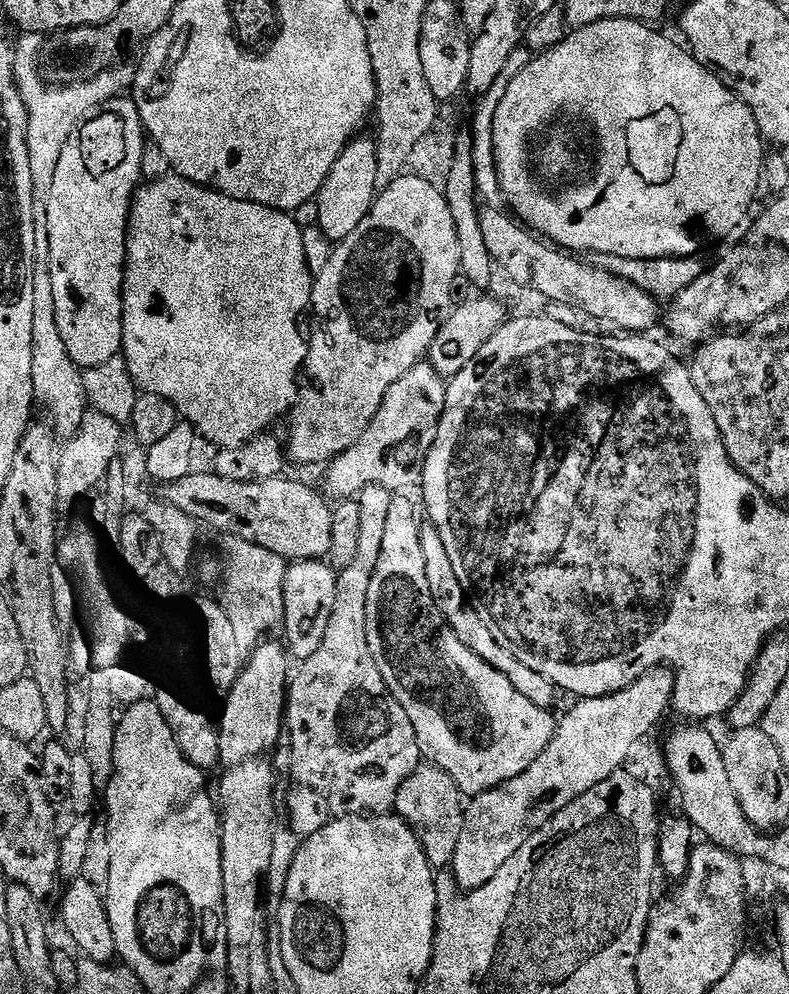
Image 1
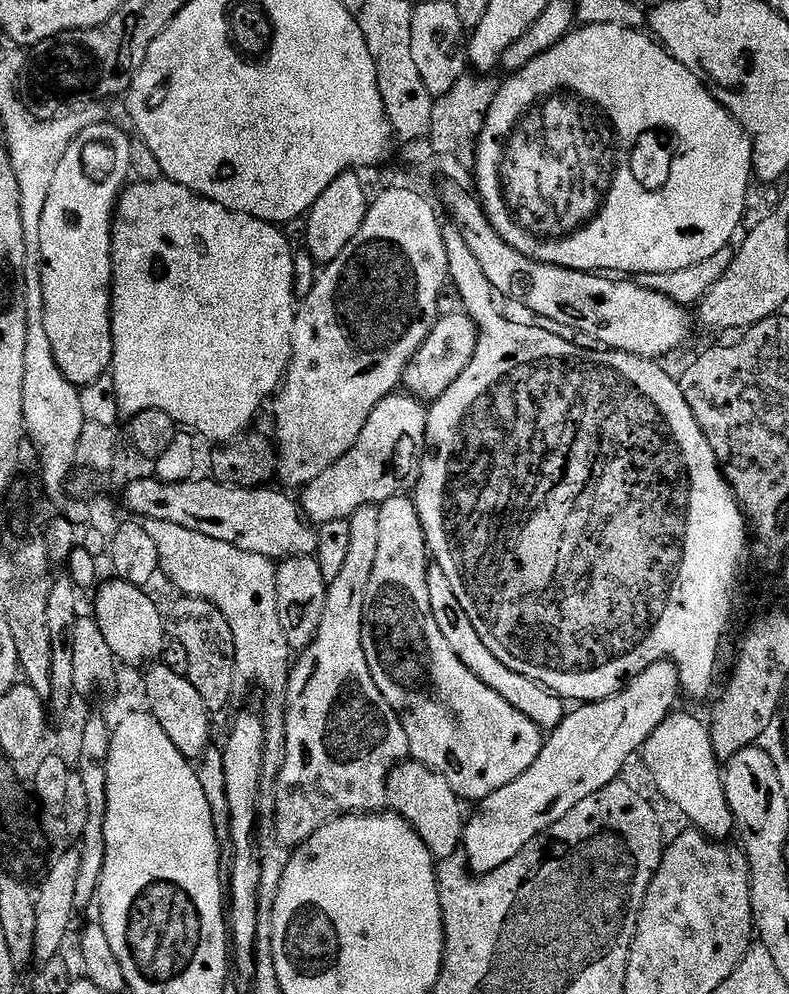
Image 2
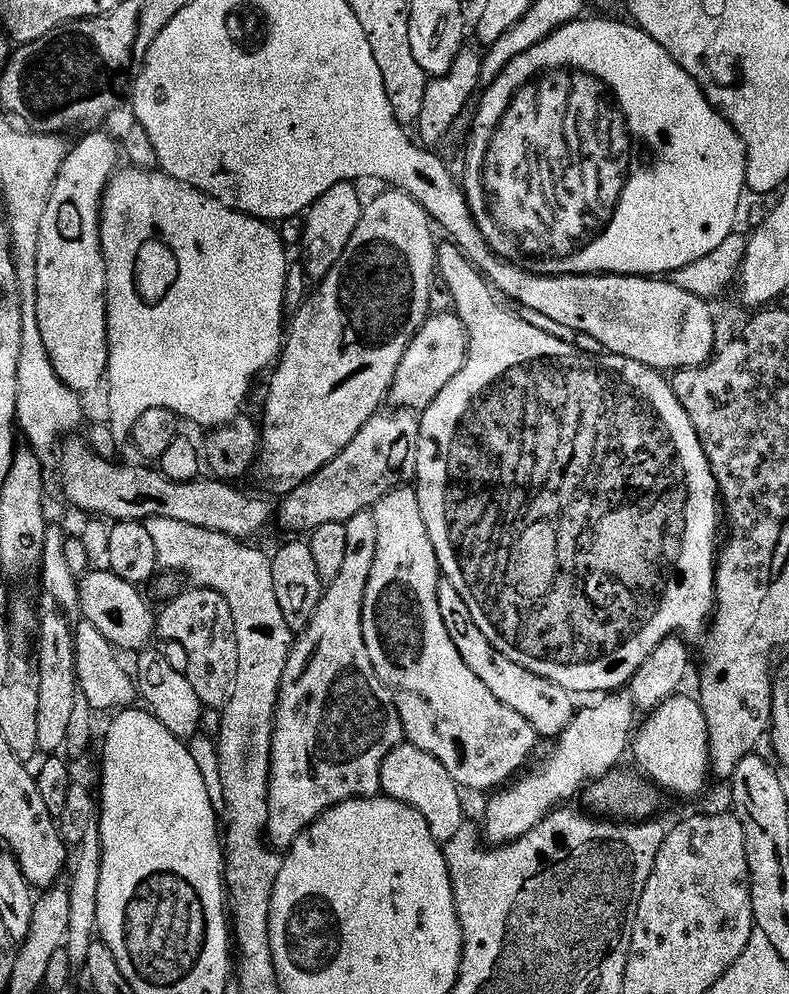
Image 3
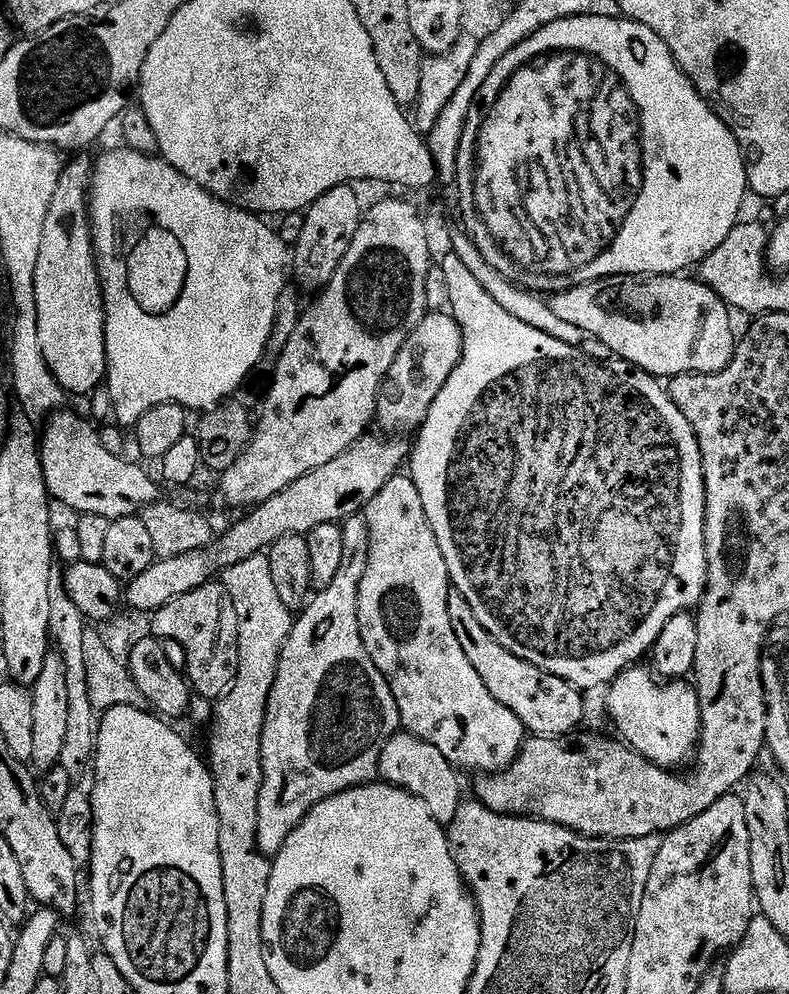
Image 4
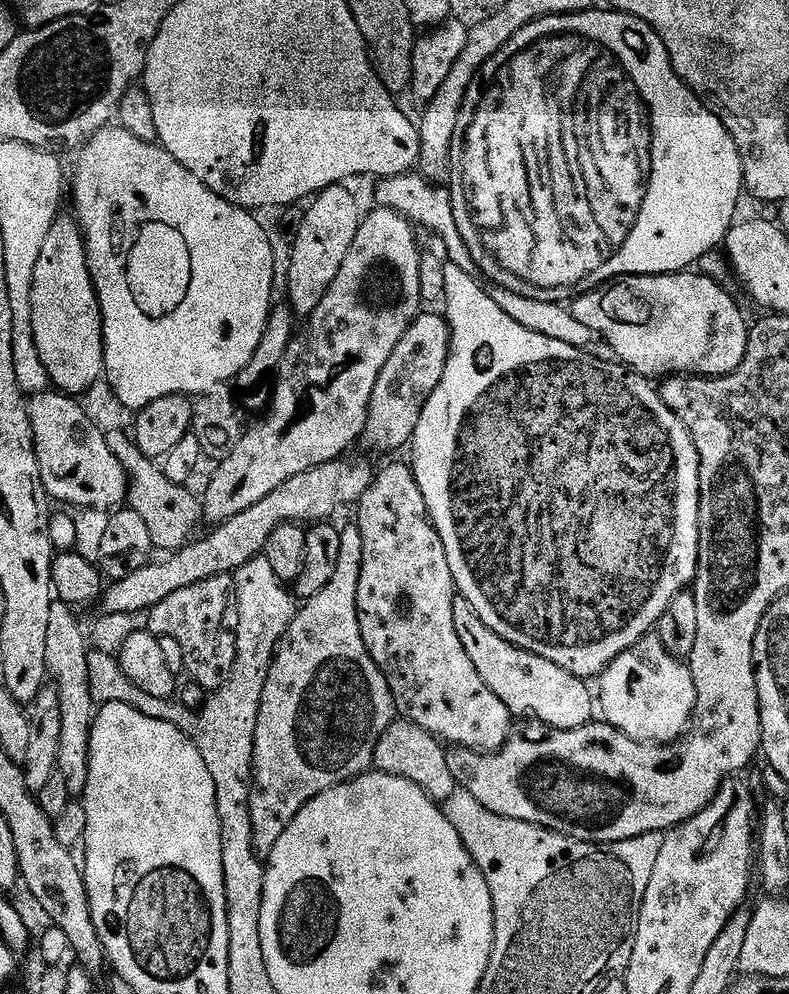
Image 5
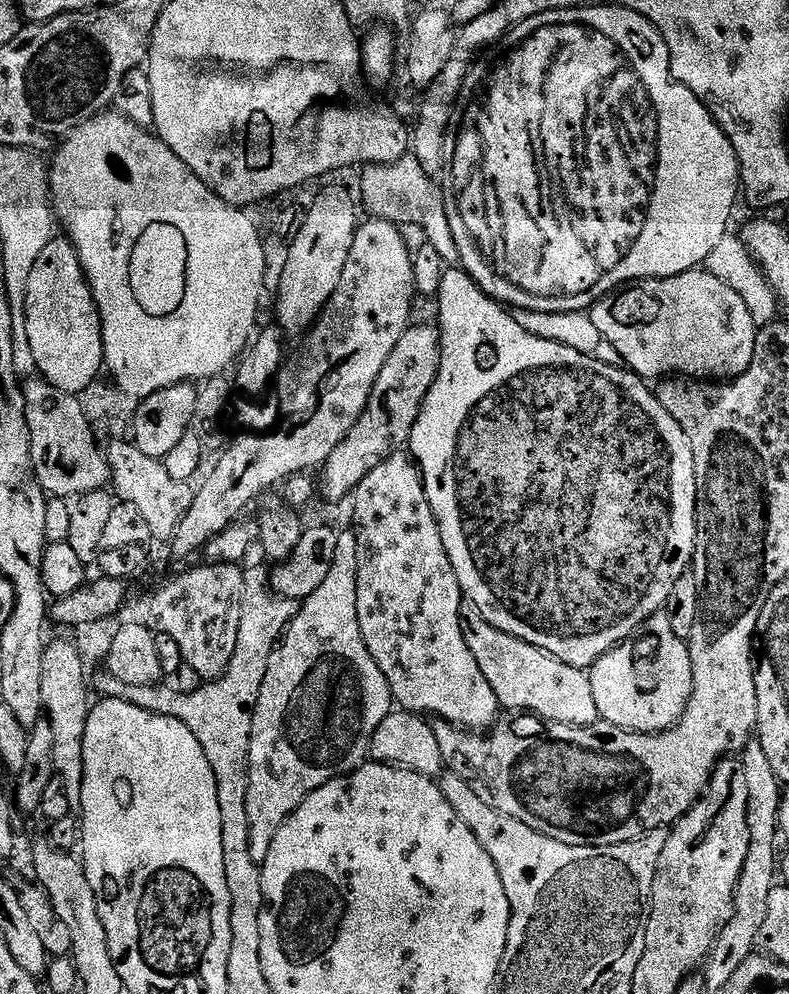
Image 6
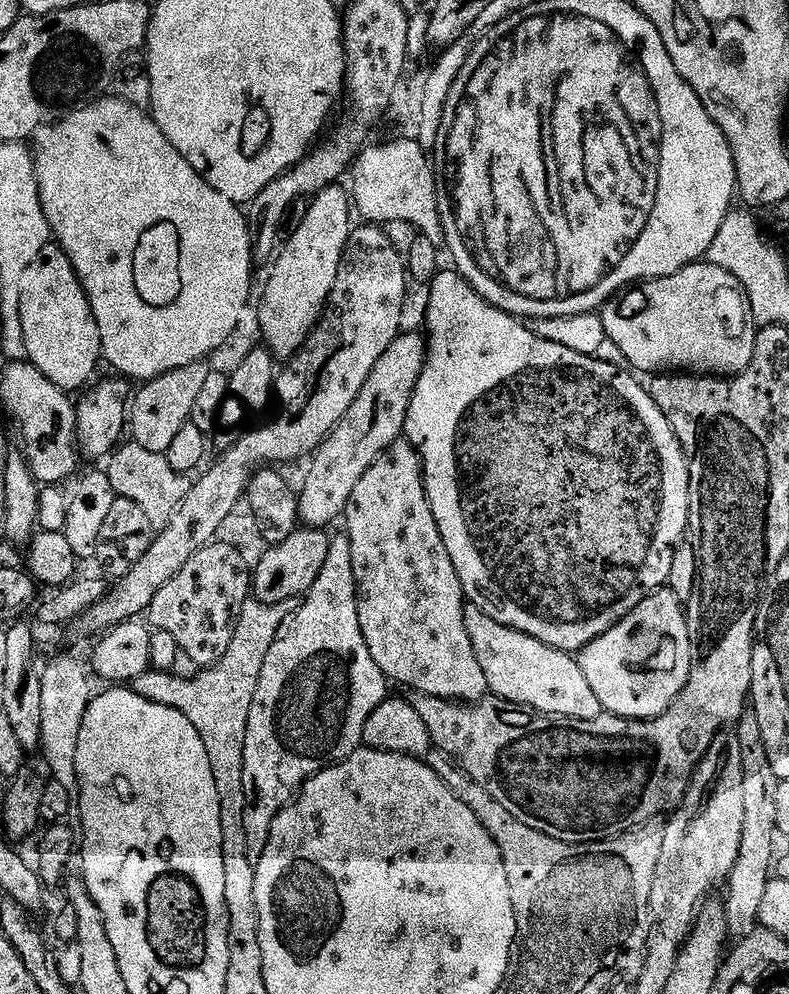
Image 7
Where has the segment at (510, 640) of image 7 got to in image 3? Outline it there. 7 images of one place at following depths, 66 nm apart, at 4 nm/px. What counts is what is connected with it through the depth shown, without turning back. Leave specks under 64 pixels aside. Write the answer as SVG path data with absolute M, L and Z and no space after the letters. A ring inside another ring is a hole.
M441 579L438 586L438 610L442 610L442 622L446 622L450 642L454 642L458 654L462 654L462 662L470 666L470 670L478 678L482 678L486 690L490 690L490 694L494 694L498 702L522 714L522 718L526 718L526 722L530 722L530 726L536 731L537 737L556 738L566 731L577 715L576 704L572 701L575 700L573 693L518 666L518 662L510 662L510 658L506 658L506 654L496 649L486 638L486 634L478 630L474 617L470 614L470 606L462 602L462 594L458 594L458 590L454 590L454 586L446 579Z

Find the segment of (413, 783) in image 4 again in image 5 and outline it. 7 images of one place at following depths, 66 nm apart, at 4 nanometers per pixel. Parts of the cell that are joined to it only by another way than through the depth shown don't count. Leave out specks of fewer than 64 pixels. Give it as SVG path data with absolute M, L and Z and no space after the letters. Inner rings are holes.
M397 718L378 738L378 746L374 750L372 763L375 771L394 774L398 778L406 778L414 782L414 786L422 786L428 797L437 802L445 802L458 787L454 774L450 774L450 766L446 763L448 753L445 745L432 733L422 730L414 722Z

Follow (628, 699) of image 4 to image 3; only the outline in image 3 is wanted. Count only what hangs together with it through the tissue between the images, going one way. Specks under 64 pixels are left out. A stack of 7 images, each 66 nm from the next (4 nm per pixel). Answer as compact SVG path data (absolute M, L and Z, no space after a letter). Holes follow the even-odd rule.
M684 695L671 696L647 713L648 721L635 733L634 752L636 748L639 771L659 789L676 796L696 796L710 781L708 723L699 699Z

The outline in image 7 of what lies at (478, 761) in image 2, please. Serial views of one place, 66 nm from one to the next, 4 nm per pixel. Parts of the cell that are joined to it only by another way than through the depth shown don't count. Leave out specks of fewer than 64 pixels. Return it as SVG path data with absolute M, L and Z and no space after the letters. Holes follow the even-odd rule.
M401 438L395 440L391 446L362 474L362 482L354 486L354 494L350 494L350 502L344 510L343 523L348 523L346 535L350 542L350 554L354 558L354 582L356 583L356 601L358 602L358 622L362 626L362 638L366 638L366 646L384 671L385 676L393 685L401 684L404 688L416 688L421 696L437 696L442 700L455 700L457 702L477 702L489 695L486 674L482 674L482 666L478 666L478 658L474 654L474 646L470 642L470 634L466 630L464 621L464 606L466 597L464 587L458 578L458 570L454 570L454 562L450 562L450 554L446 554L446 542L442 542L442 534L438 530L438 522L434 522L434 510L428 501L424 489L424 465L420 463L420 455L416 447Z

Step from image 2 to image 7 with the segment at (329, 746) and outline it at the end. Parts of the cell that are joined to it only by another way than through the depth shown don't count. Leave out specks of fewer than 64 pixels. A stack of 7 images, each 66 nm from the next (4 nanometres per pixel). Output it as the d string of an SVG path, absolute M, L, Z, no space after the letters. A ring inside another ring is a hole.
M333 535L329 539L326 562L302 603L301 608L297 607L292 615L284 619L274 643L266 653L266 662L262 662L262 678L258 678L258 690L254 690L254 702L250 706L250 722L246 722L242 770L242 786L246 786L244 829L248 857L254 862L260 860L262 850L266 850L274 818L278 818L280 811L296 799L310 777L360 751L370 714L374 714L380 703L390 696L390 681L378 662L374 662L366 646L366 638L362 638L362 626L358 622L354 558L350 554L347 535Z

